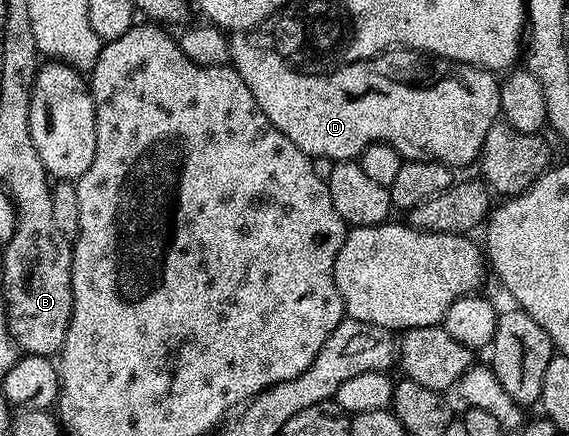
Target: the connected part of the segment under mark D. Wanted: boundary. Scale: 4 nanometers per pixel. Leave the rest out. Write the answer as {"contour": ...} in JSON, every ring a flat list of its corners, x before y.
{"contour":[[258,30,232,31,229,36,229,50,231,51,230,67,234,68,237,74,241,74,241,82,245,82,245,86,249,86,249,94,253,94,259,111,265,114,265,118,269,118,269,122,273,122,273,126,277,126,277,130,281,130,281,134,285,134,285,138,289,138,289,142,293,142,310,157,324,156,334,161,355,160,359,153,365,150,365,146,388,144,393,146,393,150,397,150,403,155,404,160,439,160,442,164,458,170,462,164,474,165,478,161,479,154,483,151,485,134,489,134,489,130,501,116,499,111,501,106,500,81,497,79,496,73,488,72,486,68,477,68,473,64,456,64,453,60,444,60,430,54,420,54,415,50,388,50,380,55,372,56,369,60,358,60,355,64,349,65,347,72,327,76,327,80,311,80,307,76,294,76,292,72,287,72,287,68,283,68,283,64,279,64,275,52,270,52,266,38]]}

